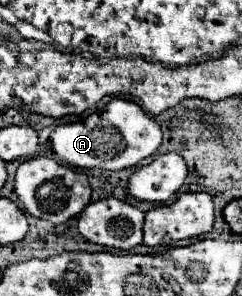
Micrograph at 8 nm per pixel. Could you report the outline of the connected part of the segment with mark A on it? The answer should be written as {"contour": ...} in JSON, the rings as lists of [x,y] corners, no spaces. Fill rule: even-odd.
{"contour":[[[115,98],[109,102],[107,112],[95,112],[75,124],[55,126],[51,132],[51,148],[63,162],[77,168],[123,170],[151,156],[159,148],[161,136],[159,124],[149,118],[135,102]]]}

